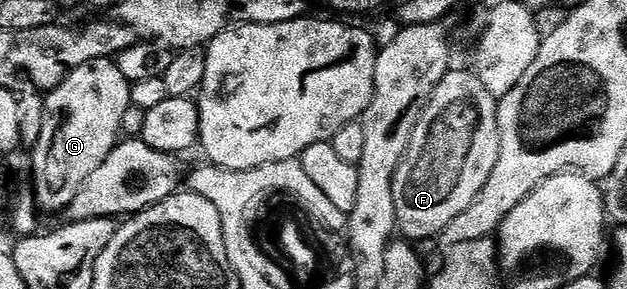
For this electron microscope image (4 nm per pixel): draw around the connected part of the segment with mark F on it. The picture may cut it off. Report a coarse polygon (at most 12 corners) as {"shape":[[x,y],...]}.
{"shape":[[452,69],[394,174],[396,227],[441,236],[500,153],[498,104]]}

